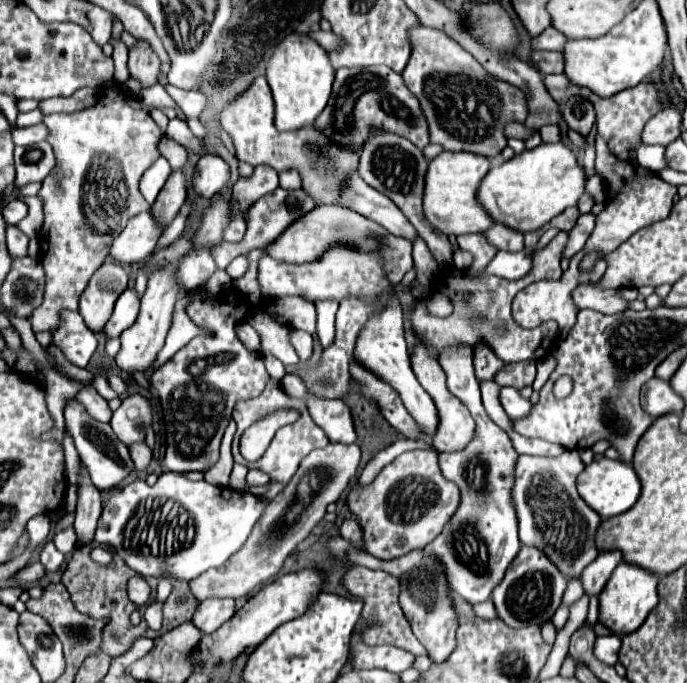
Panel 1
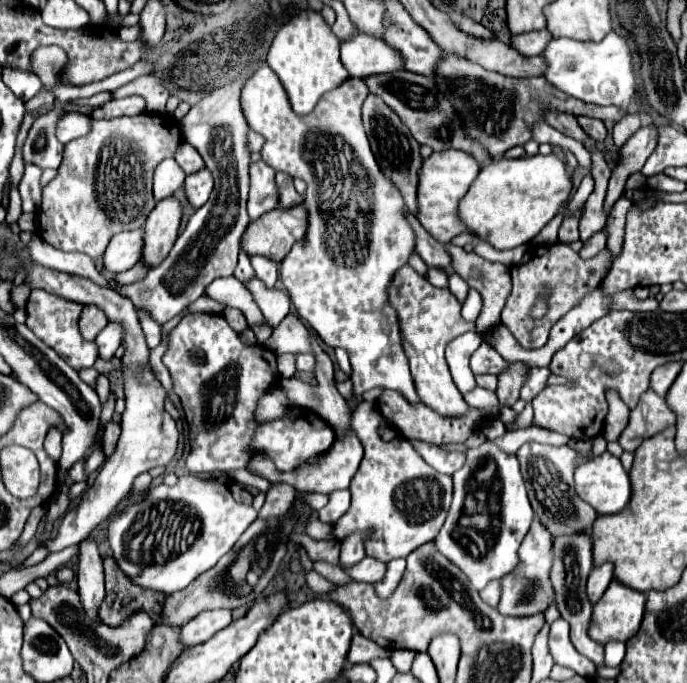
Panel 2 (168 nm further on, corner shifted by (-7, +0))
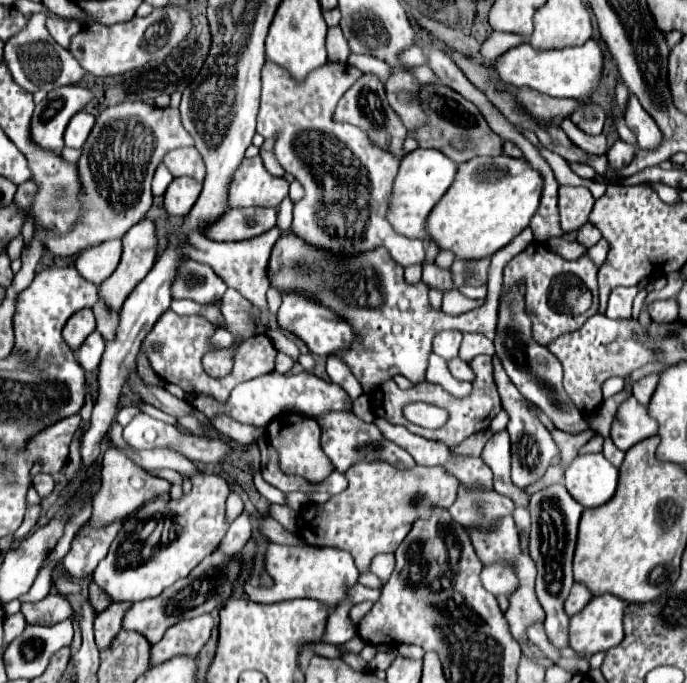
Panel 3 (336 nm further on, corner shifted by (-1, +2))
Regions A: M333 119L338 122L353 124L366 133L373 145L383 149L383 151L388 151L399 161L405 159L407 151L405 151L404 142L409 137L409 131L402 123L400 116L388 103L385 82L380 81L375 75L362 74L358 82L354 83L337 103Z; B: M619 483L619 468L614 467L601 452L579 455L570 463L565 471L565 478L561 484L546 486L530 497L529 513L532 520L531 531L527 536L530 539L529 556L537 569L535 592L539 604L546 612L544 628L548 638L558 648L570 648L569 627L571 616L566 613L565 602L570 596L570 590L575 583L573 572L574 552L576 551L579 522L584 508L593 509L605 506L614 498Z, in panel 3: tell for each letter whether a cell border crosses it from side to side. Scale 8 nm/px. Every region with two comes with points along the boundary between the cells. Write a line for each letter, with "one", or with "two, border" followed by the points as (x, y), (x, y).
A: one
B: two, border (561, 483), (569, 494), (584, 507)

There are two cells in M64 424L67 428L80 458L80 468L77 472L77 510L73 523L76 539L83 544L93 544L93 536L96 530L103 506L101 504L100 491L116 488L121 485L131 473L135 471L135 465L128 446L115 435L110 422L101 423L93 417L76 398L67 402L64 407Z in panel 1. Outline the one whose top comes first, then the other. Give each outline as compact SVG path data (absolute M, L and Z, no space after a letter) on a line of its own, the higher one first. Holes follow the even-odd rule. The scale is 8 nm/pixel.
M76 398L68 401L67 406L64 407L64 424L75 448L77 448L80 462L89 469L90 480L93 481L96 489L105 491L109 488L116 488L135 471L129 447L125 446L123 441L115 435L110 422L101 423L90 417L90 413L87 413L87 410L76 401Z
M80 464L77 472L77 510L73 523L76 539L83 544L93 544L93 536L96 530L103 506L101 504L100 489L96 489L90 480L89 469L85 464Z

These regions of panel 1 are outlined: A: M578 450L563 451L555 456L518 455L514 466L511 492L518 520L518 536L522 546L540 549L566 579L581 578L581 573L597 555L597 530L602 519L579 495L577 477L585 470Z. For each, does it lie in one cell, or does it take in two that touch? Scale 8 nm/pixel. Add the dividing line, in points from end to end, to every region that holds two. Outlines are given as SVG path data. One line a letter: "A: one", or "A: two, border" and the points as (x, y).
A: one

